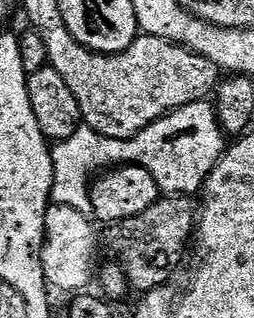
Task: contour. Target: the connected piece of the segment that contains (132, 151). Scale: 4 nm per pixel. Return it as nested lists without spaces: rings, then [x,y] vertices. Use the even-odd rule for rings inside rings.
[[[198,100],[189,106],[181,106],[175,112],[168,112],[157,122],[150,124],[145,130],[141,130],[133,138],[118,140],[97,134],[97,130],[81,126],[73,135],[58,141],[52,147],[53,158],[53,186],[51,187],[51,199],[61,206],[71,206],[78,213],[94,217],[95,211],[91,205],[91,193],[89,185],[96,174],[104,170],[110,170],[124,164],[140,164],[157,182],[160,193],[168,196],[191,196],[198,193],[203,185],[207,183],[207,175],[215,168],[215,163],[222,158],[225,151],[225,133],[219,127],[219,119],[215,113],[214,103],[207,100]]]

